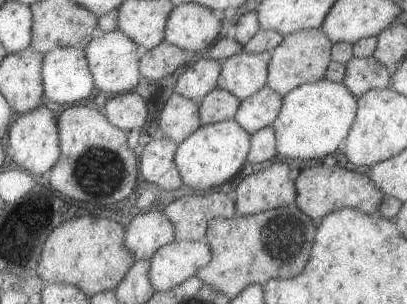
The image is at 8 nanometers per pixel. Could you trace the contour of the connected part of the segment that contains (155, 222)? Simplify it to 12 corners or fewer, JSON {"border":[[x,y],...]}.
{"border":[[147,211],[126,227],[126,245],[137,260],[152,260],[175,242],[164,211]]}

